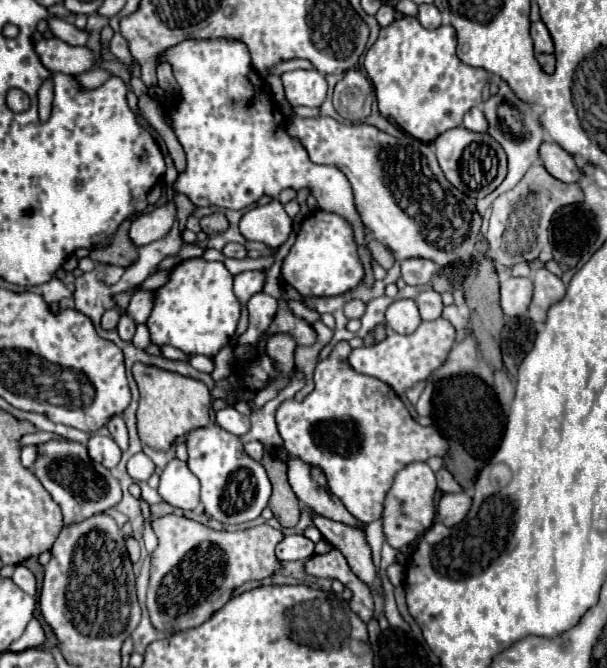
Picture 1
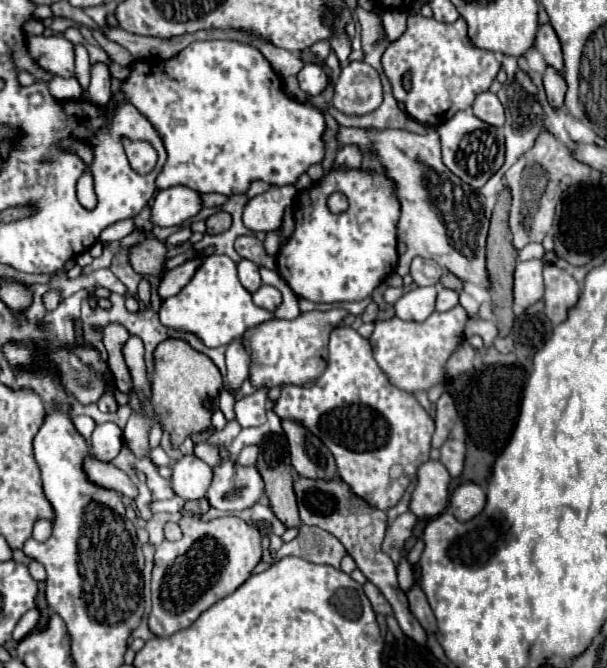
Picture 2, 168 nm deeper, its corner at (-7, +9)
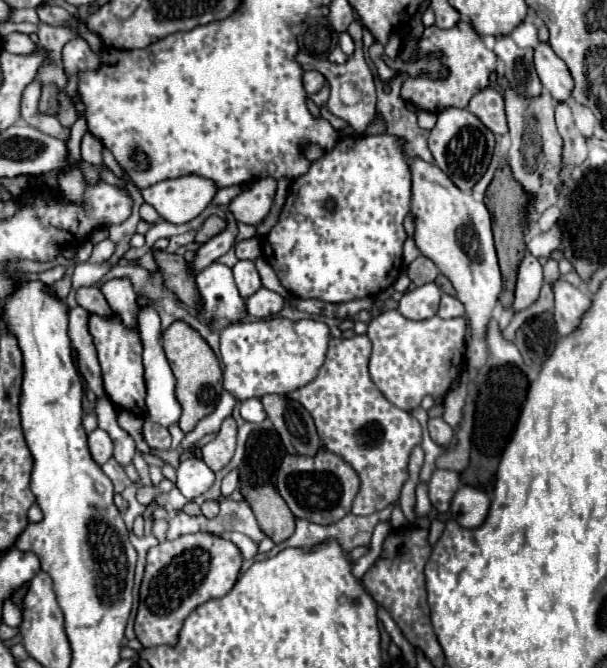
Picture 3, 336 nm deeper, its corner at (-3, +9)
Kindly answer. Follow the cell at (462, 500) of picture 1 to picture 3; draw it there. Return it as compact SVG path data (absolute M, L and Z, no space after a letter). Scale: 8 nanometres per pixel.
M461 486L451 502L451 516L463 528L477 528L489 512L489 496L473 486Z

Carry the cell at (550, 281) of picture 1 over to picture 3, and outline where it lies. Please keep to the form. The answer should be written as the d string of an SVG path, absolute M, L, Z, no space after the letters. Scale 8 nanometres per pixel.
M563 278L553 282L553 296L555 296L553 318L557 332L561 336L567 336L579 324L579 318L583 310L587 310L587 306L591 304L591 298Z

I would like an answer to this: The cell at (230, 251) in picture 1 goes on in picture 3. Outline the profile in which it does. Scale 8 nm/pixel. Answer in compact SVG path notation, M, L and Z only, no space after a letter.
M249 238L235 244L235 254L239 260L257 260L261 256L261 240Z

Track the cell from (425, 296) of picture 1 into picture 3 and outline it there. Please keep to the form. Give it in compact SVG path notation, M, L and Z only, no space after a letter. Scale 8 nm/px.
M443 294L443 296L441 296L441 304L439 304L437 316L441 316L441 318L457 318L457 316L465 316L465 308L463 308L463 304L461 304L455 296Z

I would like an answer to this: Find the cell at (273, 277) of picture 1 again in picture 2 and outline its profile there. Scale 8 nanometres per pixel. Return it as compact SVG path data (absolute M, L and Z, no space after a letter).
M257 390L251 396L245 396L235 402L235 416L237 422L247 428L247 426L261 426L265 424L265 402L267 402L267 390Z

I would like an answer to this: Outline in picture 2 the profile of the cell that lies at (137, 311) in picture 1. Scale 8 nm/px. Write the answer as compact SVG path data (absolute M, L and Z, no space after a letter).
M197 256L173 270L169 270L163 278L161 278L161 284L159 284L159 296L161 298L169 298L169 296L175 296L183 290L183 286L187 286L187 282L193 278L193 274L197 272L197 268L201 266L203 258Z

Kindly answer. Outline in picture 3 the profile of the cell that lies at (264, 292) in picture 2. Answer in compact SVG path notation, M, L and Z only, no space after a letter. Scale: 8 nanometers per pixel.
M259 288L253 296L247 298L247 310L255 318L271 318L277 316L283 308L285 300L277 292L269 288Z

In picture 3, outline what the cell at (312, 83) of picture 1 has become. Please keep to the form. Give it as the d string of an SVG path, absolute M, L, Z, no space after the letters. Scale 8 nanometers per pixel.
M309 70L309 72L303 72L303 88L305 92L311 96L315 92L319 92L325 84L325 76L317 70Z

